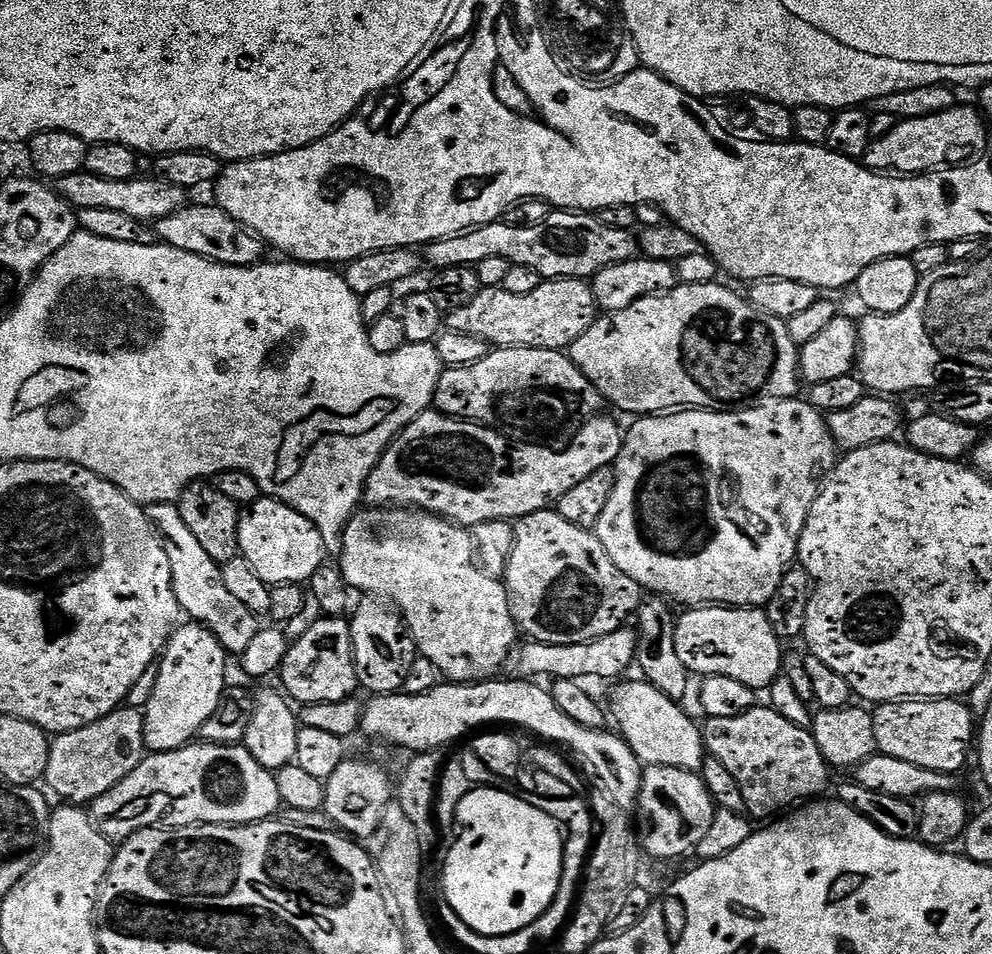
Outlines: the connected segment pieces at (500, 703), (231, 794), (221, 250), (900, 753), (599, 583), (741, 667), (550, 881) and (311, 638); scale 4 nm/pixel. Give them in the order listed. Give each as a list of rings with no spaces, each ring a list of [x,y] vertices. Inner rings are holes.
[[[489,678],[486,680],[481,680],[479,682],[473,682],[471,684],[458,684],[455,682],[441,682],[437,688],[434,690],[430,690],[426,694],[414,694],[413,696],[408,696],[406,693],[401,690],[399,692],[390,692],[387,694],[376,694],[371,697],[372,700],[369,704],[365,703],[363,705],[362,711],[360,713],[360,726],[363,732],[363,735],[373,736],[376,740],[389,740],[392,744],[397,744],[400,748],[409,748],[412,752],[432,752],[435,748],[440,748],[443,744],[452,744],[455,740],[463,741],[465,737],[464,735],[467,732],[475,733],[477,730],[475,728],[480,728],[483,724],[496,724],[492,726],[504,726],[500,724],[517,724],[520,728],[529,728],[530,731],[533,732],[536,736],[541,736],[544,740],[553,740],[556,744],[568,744],[568,748],[572,752],[577,752],[578,755],[581,756],[582,759],[585,760],[586,763],[589,764],[590,767],[593,768],[594,771],[597,772],[598,775],[598,783],[602,786],[606,786],[606,791],[610,793],[610,798],[614,798],[614,802],[618,802],[618,806],[622,806],[622,810],[627,813],[631,813],[633,809],[639,805],[640,802],[640,783],[642,782],[642,778],[644,777],[644,768],[641,765],[640,760],[634,754],[634,750],[630,750],[630,746],[627,742],[624,741],[623,736],[617,734],[615,731],[608,732],[609,730],[601,730],[598,728],[587,728],[586,726],[578,726],[578,722],[574,722],[574,718],[568,717],[566,714],[562,714],[562,710],[558,710],[558,706],[554,703],[554,698],[552,697],[551,691],[547,687],[539,688],[539,683],[533,682],[528,678],[511,678],[512,680],[500,680],[501,678]]]
[[[193,742],[187,744],[185,748],[179,748],[173,752],[157,752],[145,755],[144,761],[135,768],[122,782],[118,782],[106,794],[102,794],[96,800],[91,801],[90,815],[101,834],[107,840],[113,842],[123,842],[143,828],[151,828],[163,822],[170,828],[191,828],[193,824],[226,824],[229,826],[243,826],[246,824],[256,824],[259,820],[266,820],[275,817],[281,811],[282,805],[278,794],[278,782],[275,775],[269,769],[263,768],[254,757],[248,753],[248,749],[240,744],[205,744],[203,742]]]
[[[192,202],[179,208],[174,214],[155,221],[157,241],[226,266],[249,268],[251,264],[261,263],[265,259],[264,241],[249,228],[244,228],[234,218],[230,218],[230,214],[223,212],[219,206],[211,207]]]
[[[909,698],[893,700],[891,704],[879,705],[872,712],[874,738],[879,755],[902,758],[902,762],[914,762],[926,770],[938,770],[960,774],[968,755],[974,752],[974,717],[971,708],[960,698]]]
[[[545,510],[543,512],[535,512],[529,516],[521,516],[515,521],[514,527],[514,550],[510,550],[510,562],[508,568],[504,571],[502,577],[509,597],[512,599],[512,619],[516,621],[516,627],[521,633],[524,632],[529,641],[537,644],[585,644],[591,640],[602,638],[606,634],[610,634],[614,630],[625,627],[629,623],[628,616],[635,617],[642,603],[642,589],[638,582],[634,582],[634,578],[630,578],[626,574],[622,574],[622,570],[618,570],[618,566],[614,566],[614,562],[610,562],[610,558],[606,554],[606,550],[602,546],[602,542],[598,542],[598,538],[586,528],[579,528],[570,522],[566,522],[566,518],[562,518],[554,510]]]
[[[692,606],[687,609],[685,616],[681,615],[676,622],[676,633],[674,634],[674,642],[678,645],[678,658],[682,658],[682,666],[688,668],[689,673],[695,674],[697,677],[705,676],[725,676],[726,678],[734,678],[738,682],[746,682],[746,686],[757,690],[767,690],[771,688],[776,681],[776,677],[782,672],[782,642],[774,634],[774,630],[768,621],[768,614],[764,608],[734,608],[731,606]]]
[[[499,786],[495,788],[475,788],[473,792],[465,792],[461,795],[456,807],[455,828],[456,837],[453,838],[452,845],[449,846],[448,853],[444,856],[444,897],[442,897],[442,900],[443,903],[452,907],[454,914],[458,914],[458,918],[462,918],[462,922],[466,922],[466,926],[470,926],[470,930],[474,930],[483,936],[514,934],[518,930],[530,926],[530,922],[534,922],[540,917],[550,906],[550,902],[554,902],[554,898],[558,894],[562,870],[564,869],[565,833],[556,820],[550,818],[550,814],[546,814],[538,806],[530,806],[530,802],[522,802],[522,798],[502,791]]]
[[[318,618],[302,638],[291,641],[288,645],[288,653],[284,659],[284,665],[280,667],[278,680],[281,680],[283,691],[297,705],[321,704],[322,702],[338,702],[349,699],[352,691],[357,691],[356,663],[352,657],[352,625],[344,618]]]

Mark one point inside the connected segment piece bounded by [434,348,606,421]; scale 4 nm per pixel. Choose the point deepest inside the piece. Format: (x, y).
(466, 392)

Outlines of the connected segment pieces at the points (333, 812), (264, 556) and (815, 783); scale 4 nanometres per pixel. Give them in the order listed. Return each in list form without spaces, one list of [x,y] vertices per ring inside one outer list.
[[[344,759],[338,770],[330,774],[324,789],[326,790],[323,807],[325,814],[335,822],[341,833],[352,838],[361,838],[360,836],[371,838],[378,830],[382,814],[394,800],[394,788],[392,792],[392,780],[388,777],[387,770],[371,764],[368,760]]]
[[[261,498],[243,509],[240,517],[240,529],[238,530],[238,542],[240,543],[240,555],[250,566],[254,566],[254,574],[262,578],[269,586],[277,584],[298,584],[303,585],[318,570],[326,560],[326,549],[322,534],[298,510],[286,506],[280,500]]]
[[[770,706],[751,708],[746,714],[738,714],[738,718],[705,719],[702,731],[707,755],[718,758],[734,774],[749,817],[772,818],[827,793],[824,791],[828,788],[830,769],[811,731],[794,726],[794,722],[782,718]]]

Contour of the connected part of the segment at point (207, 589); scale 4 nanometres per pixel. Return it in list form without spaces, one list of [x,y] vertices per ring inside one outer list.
[[[175,503],[149,504],[146,508],[148,519],[152,521],[155,529],[164,541],[166,558],[170,558],[170,574],[174,594],[180,603],[180,611],[185,617],[191,618],[195,623],[209,628],[218,638],[224,651],[229,654],[239,654],[250,646],[254,634],[258,634],[262,627],[261,617],[257,613],[246,610],[230,590],[222,583],[221,565],[216,564],[202,550],[202,546],[194,538],[193,532],[182,522],[179,507]]]

